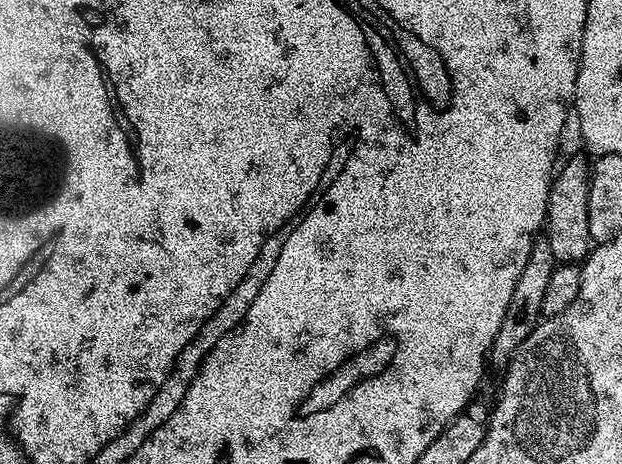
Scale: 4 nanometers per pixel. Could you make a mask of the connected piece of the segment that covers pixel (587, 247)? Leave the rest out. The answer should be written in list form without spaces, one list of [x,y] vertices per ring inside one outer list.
[[[571,158],[564,166],[562,163],[551,183],[549,200],[547,201],[545,237],[556,263],[559,264],[582,263],[593,249],[593,243],[589,236],[589,180],[591,179],[591,167],[588,159],[583,158]]]

